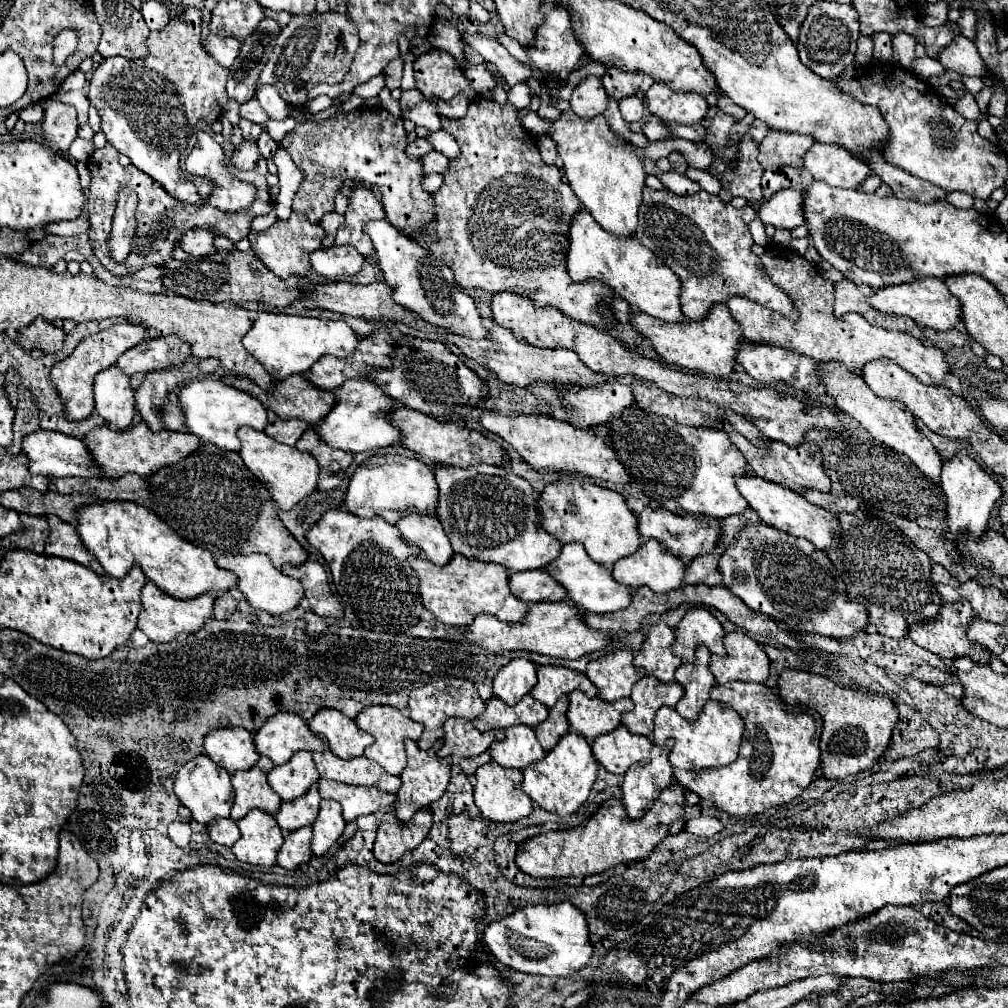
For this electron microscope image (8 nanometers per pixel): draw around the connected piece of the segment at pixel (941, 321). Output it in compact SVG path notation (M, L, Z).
M916 279L914 283L908 285L892 285L892 287L884 287L878 289L872 295L872 307L878 311L884 311L888 315L908 315L916 321L916 325L922 327L930 327L936 331L950 331L956 327L956 323L960 321L962 309L960 309L960 301L948 291L948 287L944 285L942 279Z

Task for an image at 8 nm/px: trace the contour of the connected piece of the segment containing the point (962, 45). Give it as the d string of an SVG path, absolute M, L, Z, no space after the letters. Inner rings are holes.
M956 35L952 43L940 51L938 61L944 65L944 69L952 69L968 77L984 75L984 61L980 61L980 55L976 53L972 41L964 35Z

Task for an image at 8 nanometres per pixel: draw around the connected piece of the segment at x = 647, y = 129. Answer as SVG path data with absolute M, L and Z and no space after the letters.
M650 117L646 123L644 123L644 127L642 127L642 131L644 131L644 135L650 139L650 141L660 141L660 139L672 139L674 135L668 131L668 127L666 127L666 123L662 121L662 119L658 119L658 117Z

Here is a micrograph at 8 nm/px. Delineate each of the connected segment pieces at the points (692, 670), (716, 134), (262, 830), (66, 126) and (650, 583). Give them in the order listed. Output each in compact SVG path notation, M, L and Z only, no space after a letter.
M696 649L696 661L692 665L682 663L676 671L676 683L684 687L684 697L676 705L676 711L686 721L696 721L704 703L710 699L710 689L716 685L708 663L708 649Z
M710 107L708 111L708 117L706 117L712 125L708 129L708 135L704 137L704 143L712 149L714 153L714 165L710 167L710 175L714 175L724 189L728 189L734 197L744 197L746 201L752 201L752 205L756 205L760 199L762 199L762 187L760 187L760 179L764 175L764 169L760 169L760 163L756 161L756 155L758 155L758 145L748 137L744 135L738 143L734 145L728 145L728 135L730 135L730 129L732 125L736 123L734 117L726 115L722 109L718 107Z
M250 811L238 821L242 837L234 843L232 851L238 861L272 867L276 863L276 853L280 851L284 837L276 819L264 811Z
M50 99L44 109L42 121L42 133L50 147L56 151L68 151L70 143L76 139L76 131L78 131L76 109Z
M648 539L646 543L640 545L640 549L628 557L622 557L620 561L616 561L616 565L612 567L612 575L616 581L632 587L632 589L638 589L638 587L650 587L654 593L670 593L670 591L676 591L682 587L684 583L684 569L686 569L686 563L672 555L664 545L660 545L658 541L654 539Z

